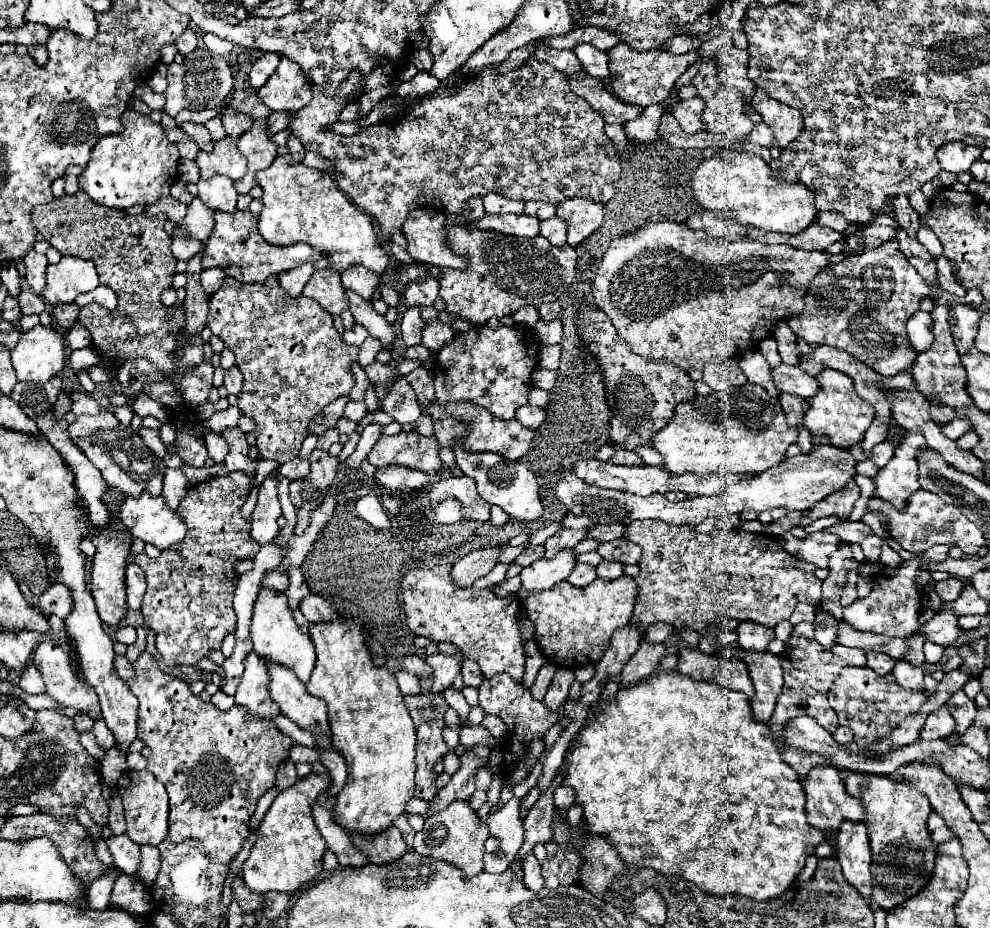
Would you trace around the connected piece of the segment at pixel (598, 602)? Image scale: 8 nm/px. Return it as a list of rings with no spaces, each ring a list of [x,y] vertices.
[[[626,575],[614,581],[594,579],[588,587],[574,587],[568,581],[560,581],[552,589],[530,593],[524,601],[526,615],[536,625],[536,641],[546,661],[562,669],[594,665],[610,645],[612,633],[630,623],[636,593],[634,579]]]

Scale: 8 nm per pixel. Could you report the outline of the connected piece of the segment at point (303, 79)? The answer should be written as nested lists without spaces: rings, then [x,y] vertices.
[[[282,57],[276,73],[258,91],[260,99],[272,111],[300,111],[312,101],[310,79],[302,67],[288,57]]]

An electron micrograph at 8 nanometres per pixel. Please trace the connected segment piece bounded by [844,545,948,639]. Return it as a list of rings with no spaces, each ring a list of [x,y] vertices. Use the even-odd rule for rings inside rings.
[[[936,545],[936,547],[928,549],[922,557],[914,557],[914,559],[904,561],[896,569],[896,577],[878,579],[880,583],[876,583],[876,587],[872,589],[872,593],[868,597],[858,599],[852,605],[844,607],[844,619],[856,631],[870,631],[870,633],[880,633],[880,635],[900,637],[900,639],[910,637],[918,629],[918,617],[920,617],[922,599],[924,599],[924,595],[918,593],[918,585],[914,585],[916,573],[922,573],[918,567],[920,567],[920,563],[942,563],[942,561],[946,561],[946,557],[948,557],[948,547]]]

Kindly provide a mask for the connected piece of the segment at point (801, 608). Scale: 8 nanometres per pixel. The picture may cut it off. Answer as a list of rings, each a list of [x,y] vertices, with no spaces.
[[[798,603],[792,617],[790,617],[790,623],[792,625],[798,625],[802,621],[814,621],[814,613],[816,613],[816,607],[814,605],[806,605],[806,603]]]

